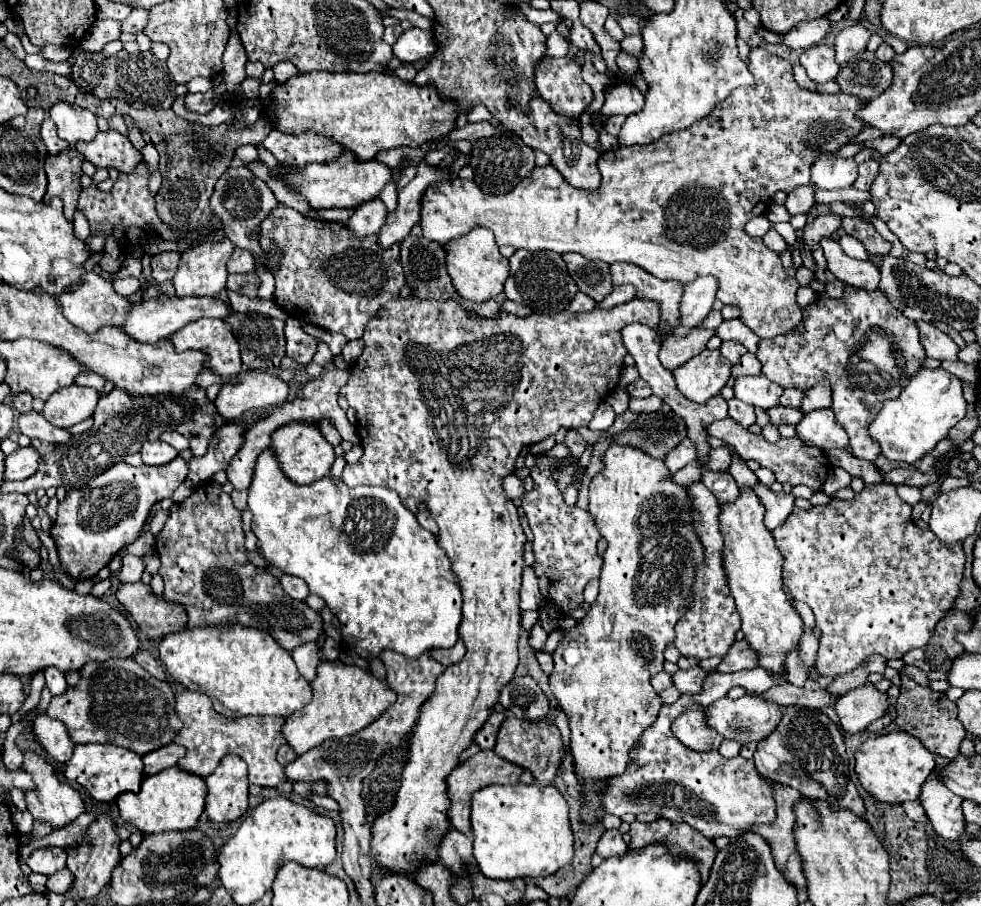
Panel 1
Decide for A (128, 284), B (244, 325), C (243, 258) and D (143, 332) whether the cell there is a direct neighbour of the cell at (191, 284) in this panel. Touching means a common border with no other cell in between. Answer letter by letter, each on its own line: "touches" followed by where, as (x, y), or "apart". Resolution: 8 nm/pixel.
A: apart
B: apart
C: touches (227, 261)
D: touches (196, 296)

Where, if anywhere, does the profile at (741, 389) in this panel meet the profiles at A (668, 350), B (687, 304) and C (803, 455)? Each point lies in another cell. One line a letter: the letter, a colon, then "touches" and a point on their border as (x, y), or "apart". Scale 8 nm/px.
A: apart
B: apart
C: apart

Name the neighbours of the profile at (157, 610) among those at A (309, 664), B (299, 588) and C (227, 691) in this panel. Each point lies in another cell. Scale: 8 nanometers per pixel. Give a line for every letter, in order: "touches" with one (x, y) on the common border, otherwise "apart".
A: apart
B: apart
C: touches (173, 632)

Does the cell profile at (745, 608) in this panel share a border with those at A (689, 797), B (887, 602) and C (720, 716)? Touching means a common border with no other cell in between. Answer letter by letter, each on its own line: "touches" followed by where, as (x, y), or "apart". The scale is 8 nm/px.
A: touches (770, 672)
B: touches (781, 554)
C: apart

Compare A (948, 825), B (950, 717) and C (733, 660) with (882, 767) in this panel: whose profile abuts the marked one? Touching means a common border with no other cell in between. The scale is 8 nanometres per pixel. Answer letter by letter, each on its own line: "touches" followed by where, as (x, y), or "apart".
A: touches (922, 784)
B: touches (919, 740)
C: apart

